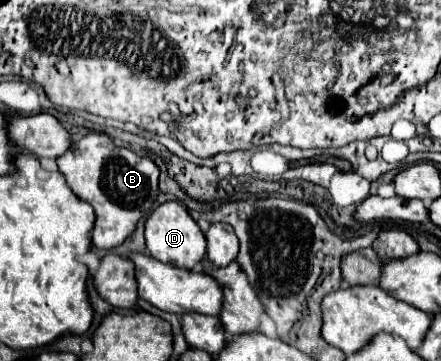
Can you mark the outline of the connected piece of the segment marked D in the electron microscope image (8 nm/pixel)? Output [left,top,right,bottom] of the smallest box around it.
[144,201,206,269]

